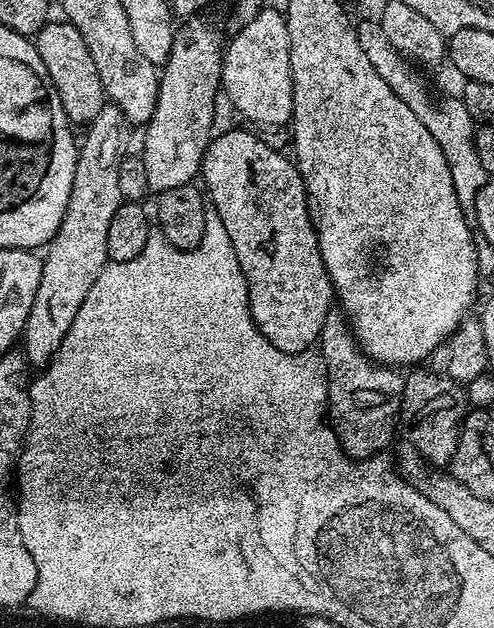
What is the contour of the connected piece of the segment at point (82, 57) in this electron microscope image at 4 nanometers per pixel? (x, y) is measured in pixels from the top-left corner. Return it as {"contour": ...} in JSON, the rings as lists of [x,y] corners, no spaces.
{"contour":[[[67,19],[49,22],[34,37],[36,52],[42,58],[46,70],[50,74],[50,82],[54,82],[54,90],[58,90],[58,98],[62,102],[62,110],[68,115],[73,125],[87,126],[103,110],[106,103],[104,83],[98,78],[98,66],[94,66],[94,58],[90,58],[90,50],[86,50],[86,42],[82,34]]]}

